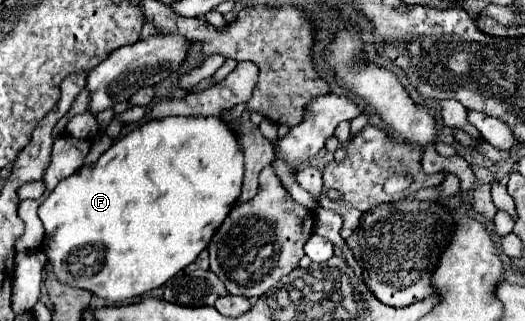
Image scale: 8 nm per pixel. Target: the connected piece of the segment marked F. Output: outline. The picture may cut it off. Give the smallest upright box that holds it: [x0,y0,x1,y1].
[38,117,244,303]

